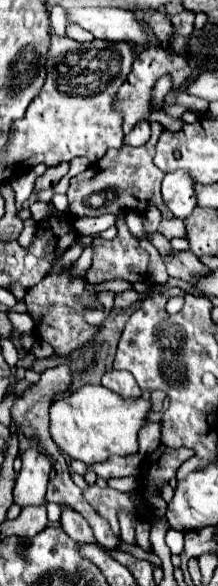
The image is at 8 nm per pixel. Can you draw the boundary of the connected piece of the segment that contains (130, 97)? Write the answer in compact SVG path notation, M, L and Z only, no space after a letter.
M148 47L148 49L144 49L144 51L134 59L132 71L130 71L128 79L122 83L120 91L116 93L116 103L114 103L116 111L120 111L120 113L124 115L124 125L122 125L122 127L124 127L124 133L130 133L130 129L132 129L140 119L144 119L144 117L146 117L148 121L158 121L160 125L164 125L164 127L170 129L170 131L178 131L178 129L184 125L182 119L172 119L172 117L164 115L160 109L148 111L150 99L152 99L152 87L154 87L156 79L162 77L164 73L170 73L170 75L172 75L172 79L174 79L174 89L178 89L178 87L190 77L192 69L190 69L188 61L184 61L184 57L180 57L180 55L170 55L170 53L168 53L166 49L162 49L162 47Z

